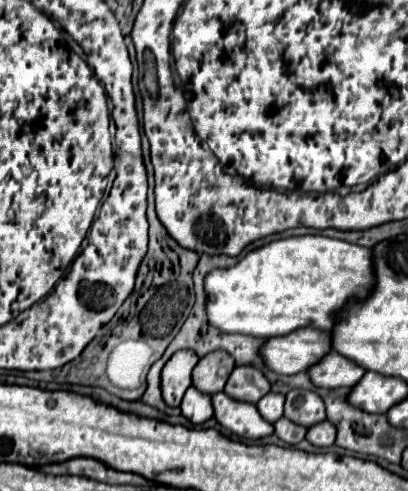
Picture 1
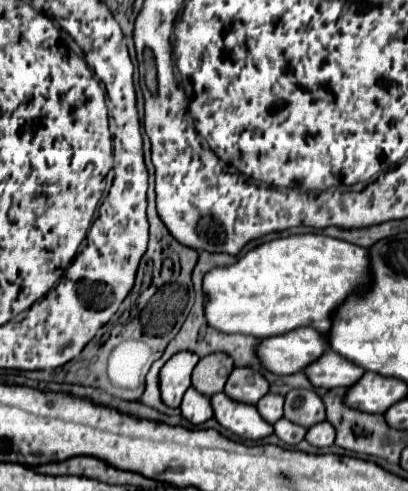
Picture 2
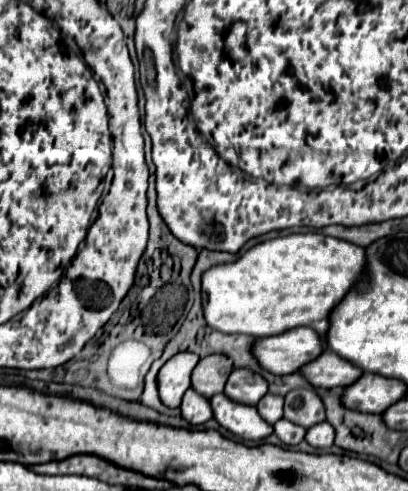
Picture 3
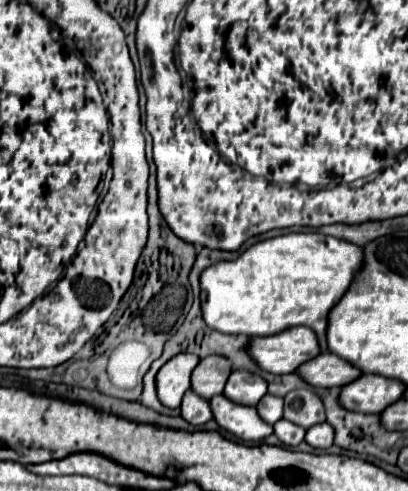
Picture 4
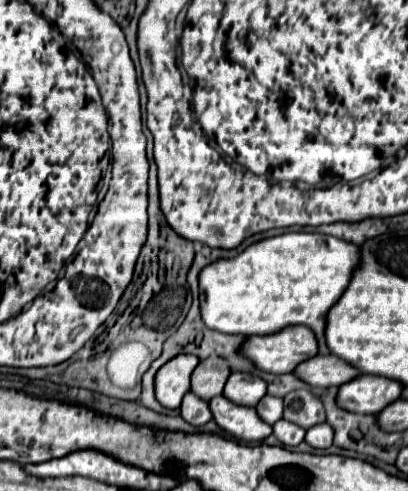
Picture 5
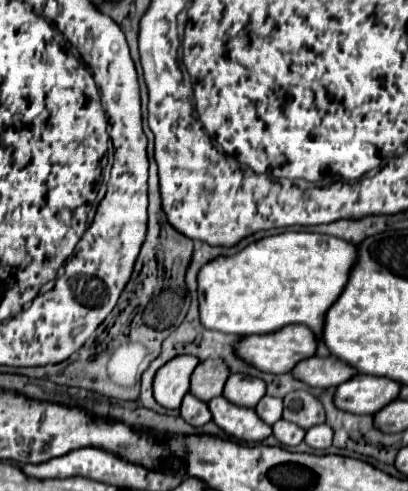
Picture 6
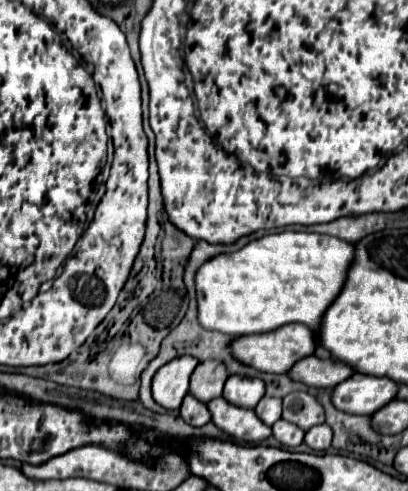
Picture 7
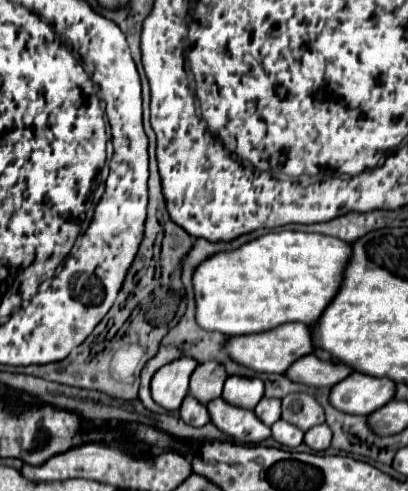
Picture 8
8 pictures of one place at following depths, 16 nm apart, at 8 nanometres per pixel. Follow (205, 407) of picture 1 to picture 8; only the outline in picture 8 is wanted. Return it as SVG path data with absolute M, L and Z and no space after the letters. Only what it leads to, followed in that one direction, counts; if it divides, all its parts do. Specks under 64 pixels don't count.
M190 394L184 398L184 402L180 406L180 416L190 426L204 426L210 422L206 406L200 404L198 400L194 400L194 396L190 396Z

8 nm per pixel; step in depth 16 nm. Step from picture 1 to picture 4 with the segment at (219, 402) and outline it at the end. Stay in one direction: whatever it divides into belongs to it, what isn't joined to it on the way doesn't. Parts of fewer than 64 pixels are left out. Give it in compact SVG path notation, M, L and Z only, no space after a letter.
M214 396L210 400L214 420L234 436L246 440L246 442L258 442L272 434L272 426L260 420L256 408L252 406L240 406L226 396Z

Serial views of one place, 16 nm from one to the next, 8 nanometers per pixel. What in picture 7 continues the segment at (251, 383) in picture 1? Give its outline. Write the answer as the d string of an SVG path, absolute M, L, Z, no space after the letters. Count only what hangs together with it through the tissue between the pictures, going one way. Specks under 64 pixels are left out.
M232 374L226 380L224 394L230 404L242 406L242 408L254 408L260 398L264 396L264 382L260 378L248 378L240 374Z

